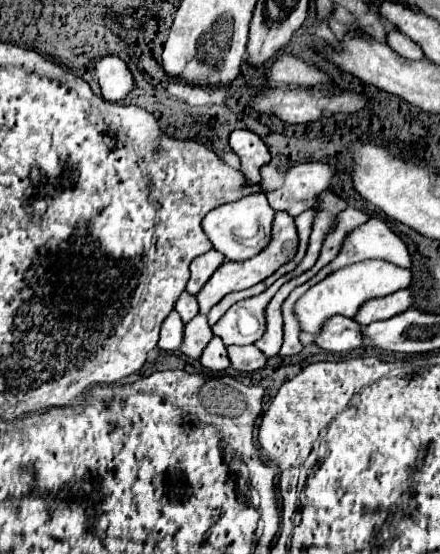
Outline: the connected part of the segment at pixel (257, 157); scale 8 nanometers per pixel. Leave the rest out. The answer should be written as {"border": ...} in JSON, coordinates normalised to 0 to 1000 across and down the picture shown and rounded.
{"border":[[[534,233],[525,240],[520,262],[543,280],[548,309],[557,312],[561,327],[589,330],[593,327],[589,305],[593,305],[593,298],[611,294],[611,287],[616,287],[616,276],[611,276],[607,262],[598,258],[598,251],[566,233]]]}

